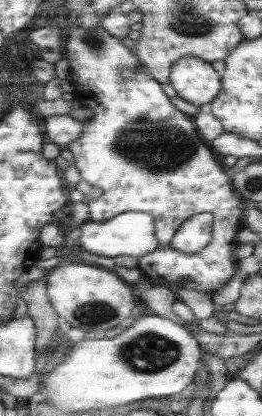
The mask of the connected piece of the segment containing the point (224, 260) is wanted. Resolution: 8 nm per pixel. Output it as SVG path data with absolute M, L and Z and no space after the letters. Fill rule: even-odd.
M67 17L64 18L64 23L68 29L64 54L77 84L71 96L77 98L83 108L92 112L92 116L82 122L80 136L66 148L73 153L74 164L82 182L102 190L97 198L84 198L82 201L87 206L88 219L100 222L120 213L151 214L156 248L137 258L136 266L140 274L148 276L152 285L172 282L180 286L183 280L188 280L194 282L200 292L212 295L214 290L225 286L235 273L238 263L233 250L237 248L235 236L240 229L242 198L233 190L228 171L214 160L211 147L197 134L192 117L172 105L160 83L150 78L139 58L136 58L131 50L122 46L118 39L106 34L99 26L86 30L80 23L75 23ZM123 70L127 70L127 77L121 75ZM202 212L212 215L210 240L204 248L193 253L172 250L169 242L174 232L182 222Z

